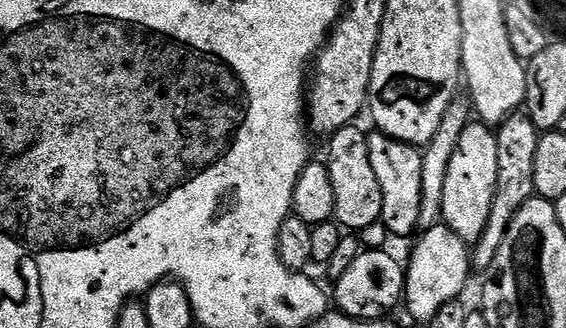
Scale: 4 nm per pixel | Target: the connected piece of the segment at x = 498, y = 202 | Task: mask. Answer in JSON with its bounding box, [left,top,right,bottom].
[471,111,541,271]

